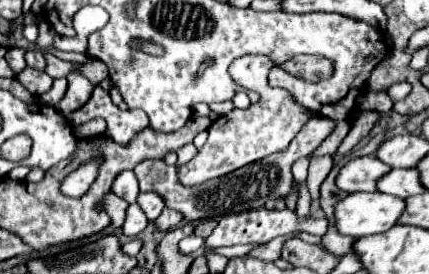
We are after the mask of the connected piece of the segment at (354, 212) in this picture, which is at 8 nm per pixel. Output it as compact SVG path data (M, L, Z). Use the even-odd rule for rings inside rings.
M357 192L335 204L335 228L339 234L361 238L381 234L397 224L405 202L391 194Z

